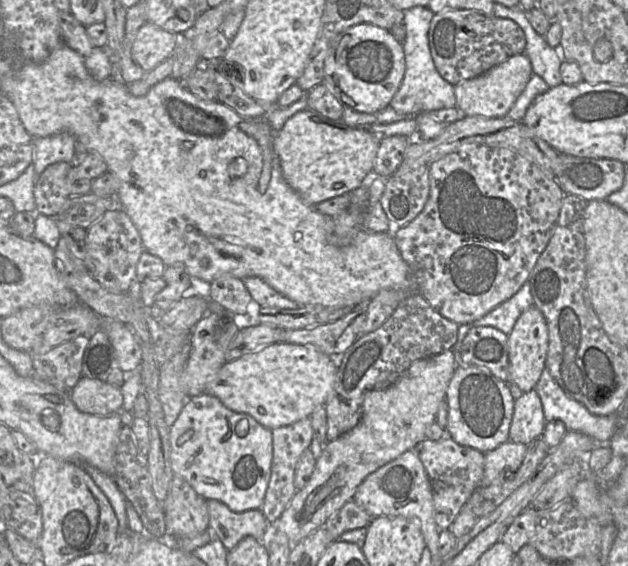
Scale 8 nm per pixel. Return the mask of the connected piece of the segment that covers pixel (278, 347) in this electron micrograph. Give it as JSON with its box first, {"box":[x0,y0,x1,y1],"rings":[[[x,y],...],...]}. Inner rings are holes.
{"box":[206,342,337,430],"rings":[[[276,342],[245,353],[233,361],[225,362],[209,382],[206,392],[219,399],[228,409],[246,413],[265,428],[272,430],[305,417],[309,418],[316,407],[325,406],[336,372],[337,367],[329,355],[314,345]]]}

